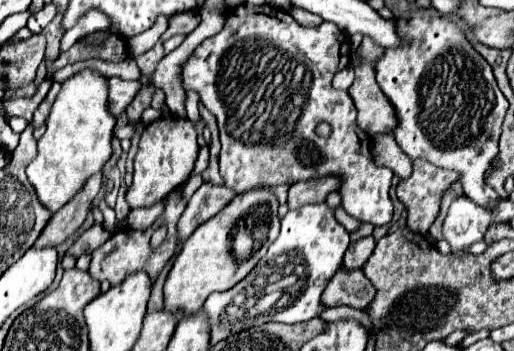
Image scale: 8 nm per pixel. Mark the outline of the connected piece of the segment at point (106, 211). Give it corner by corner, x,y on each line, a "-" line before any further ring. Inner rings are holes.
101,199
98,203
98,207
103,214
103,223
102,225
109,232
115,233
119,226
119,220
116,218
114,209
110,208
104,199

